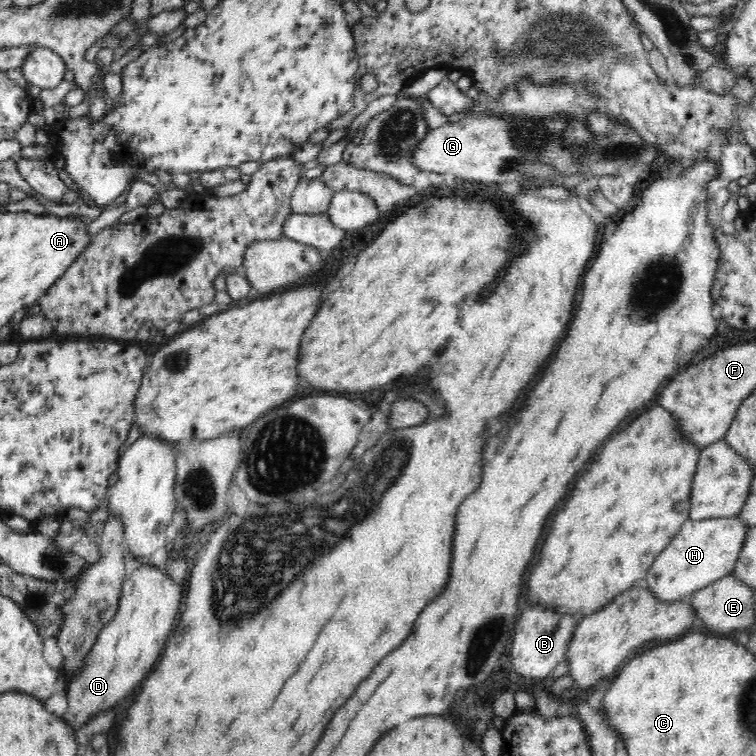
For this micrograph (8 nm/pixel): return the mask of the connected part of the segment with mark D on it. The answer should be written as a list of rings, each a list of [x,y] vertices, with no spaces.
[[[143,561],[140,569],[126,575],[118,599],[116,614],[102,627],[98,639],[84,657],[79,673],[66,682],[68,708],[61,718],[78,729],[102,710],[130,701],[134,688],[156,664],[170,638],[182,598],[182,586],[174,583],[166,568],[152,566]]]

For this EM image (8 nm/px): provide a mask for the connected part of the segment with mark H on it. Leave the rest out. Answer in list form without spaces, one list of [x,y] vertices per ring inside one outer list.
[[[738,515],[732,518],[686,520],[676,537],[655,558],[644,584],[661,601],[679,601],[690,598],[697,590],[715,580],[733,573],[746,543],[749,528]]]

